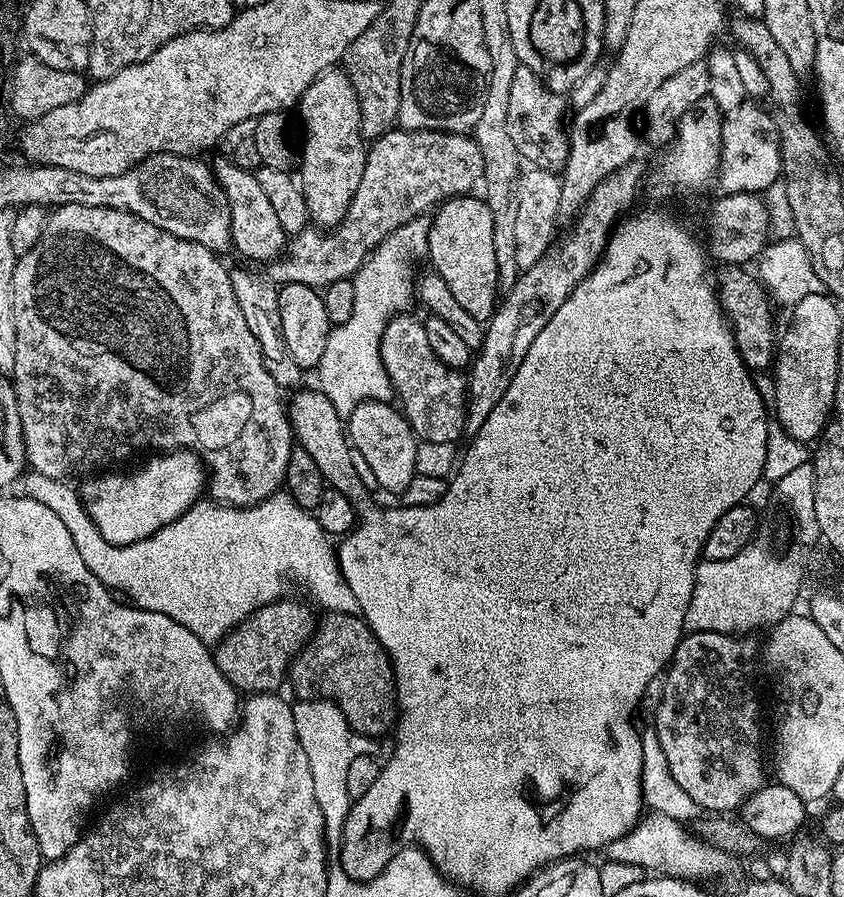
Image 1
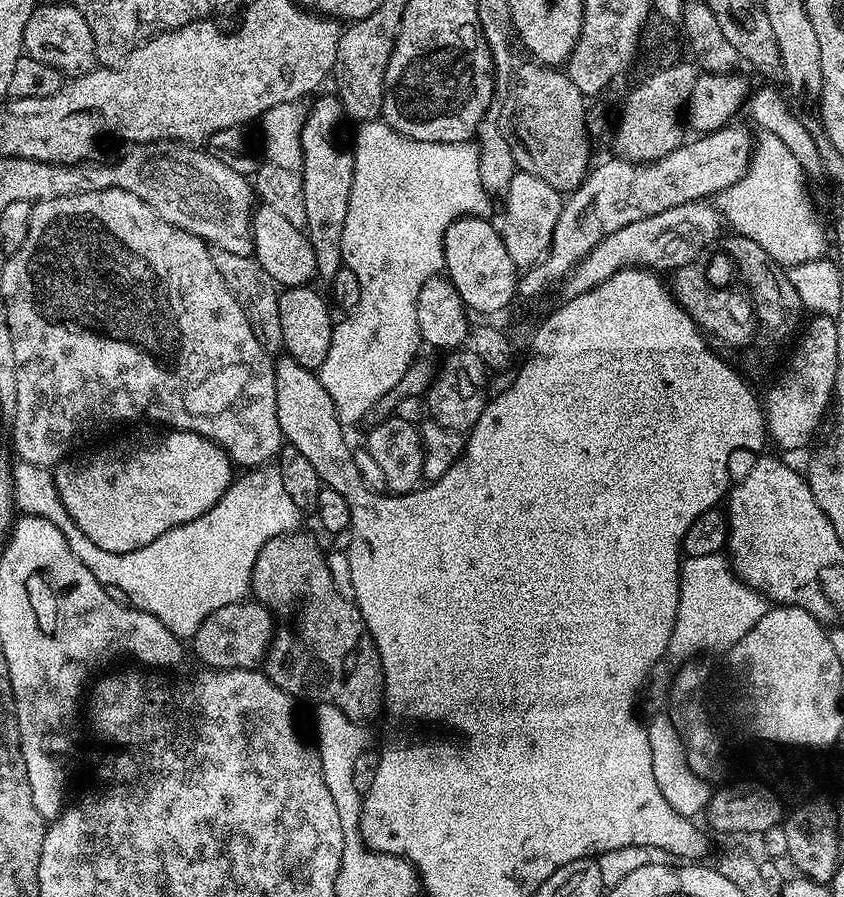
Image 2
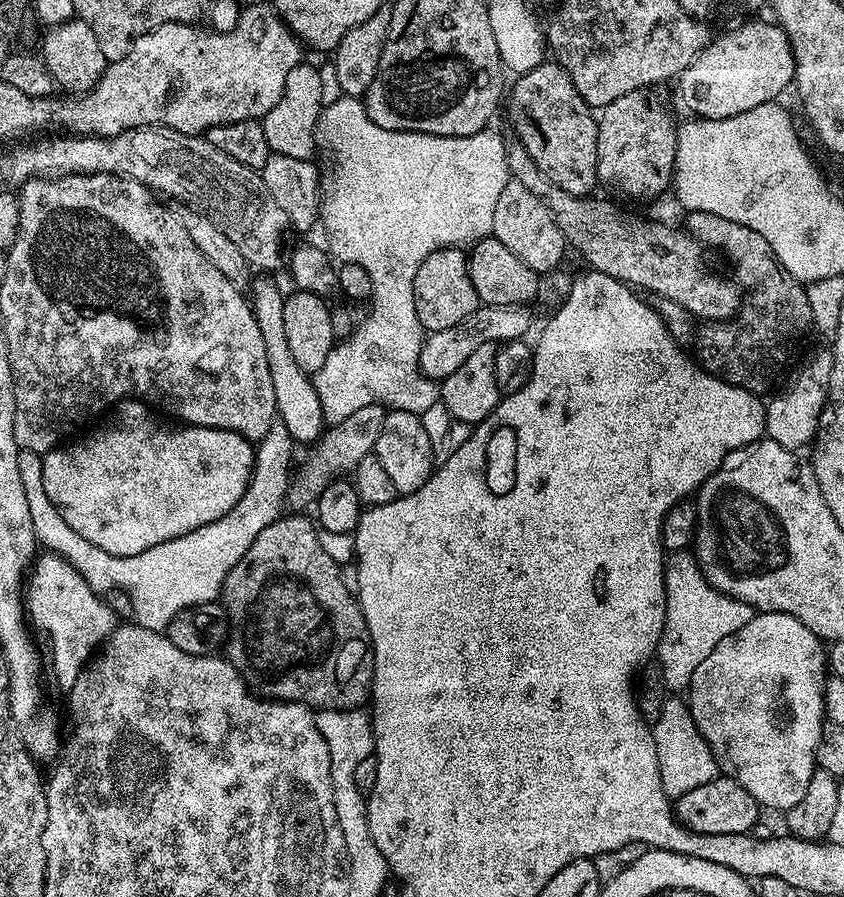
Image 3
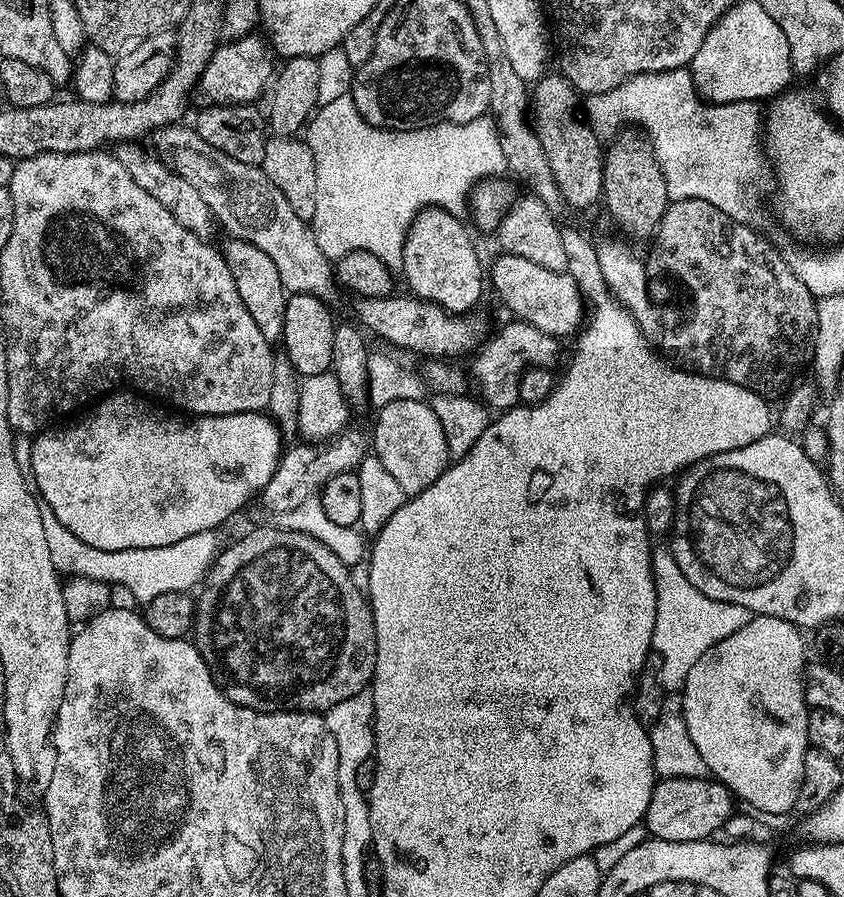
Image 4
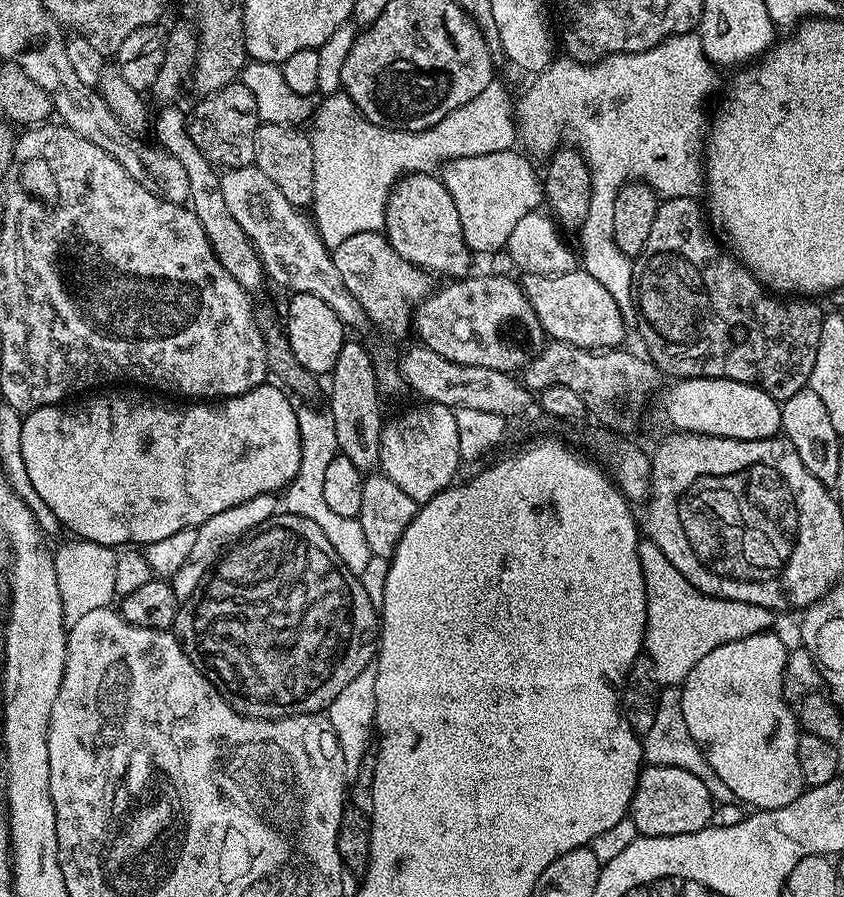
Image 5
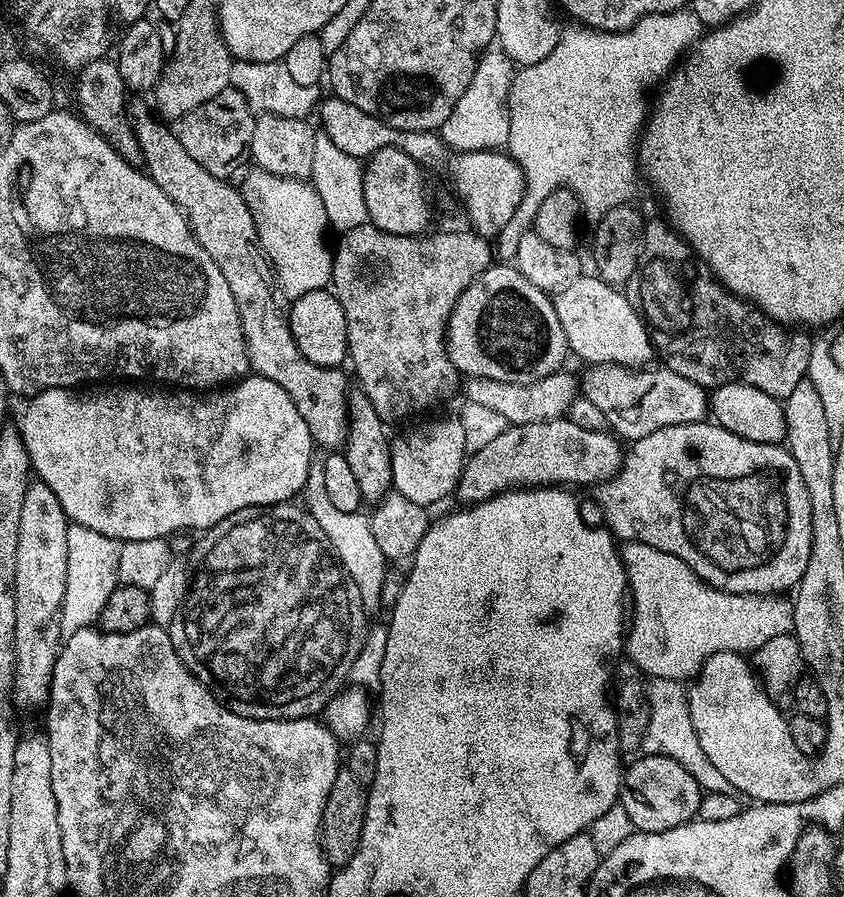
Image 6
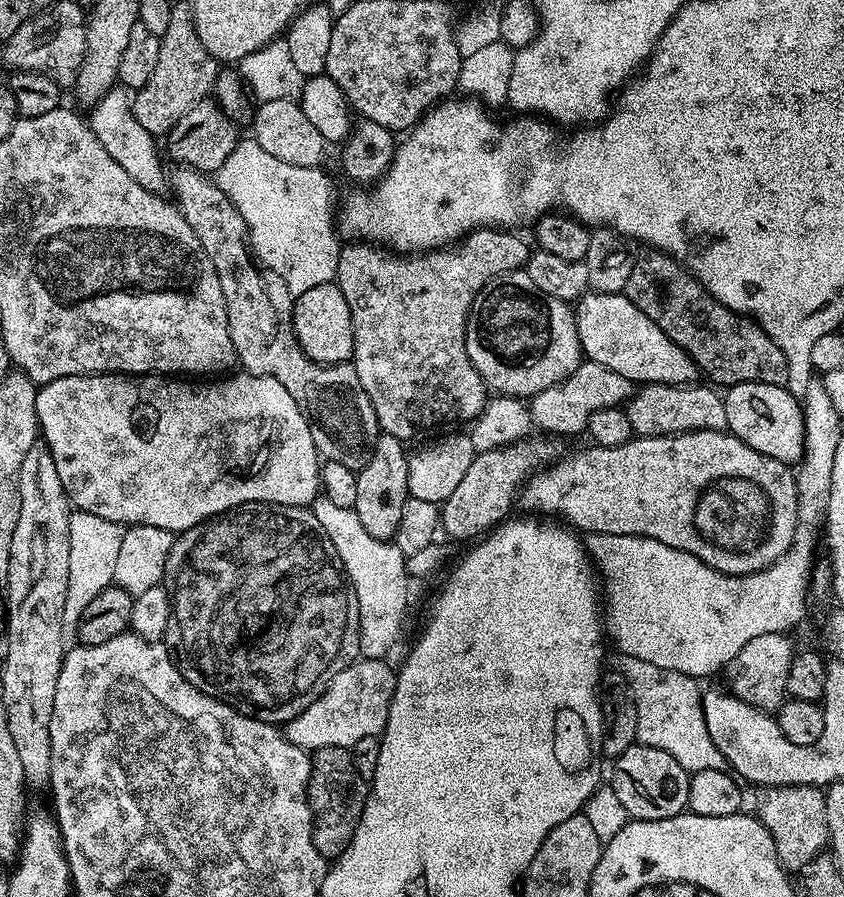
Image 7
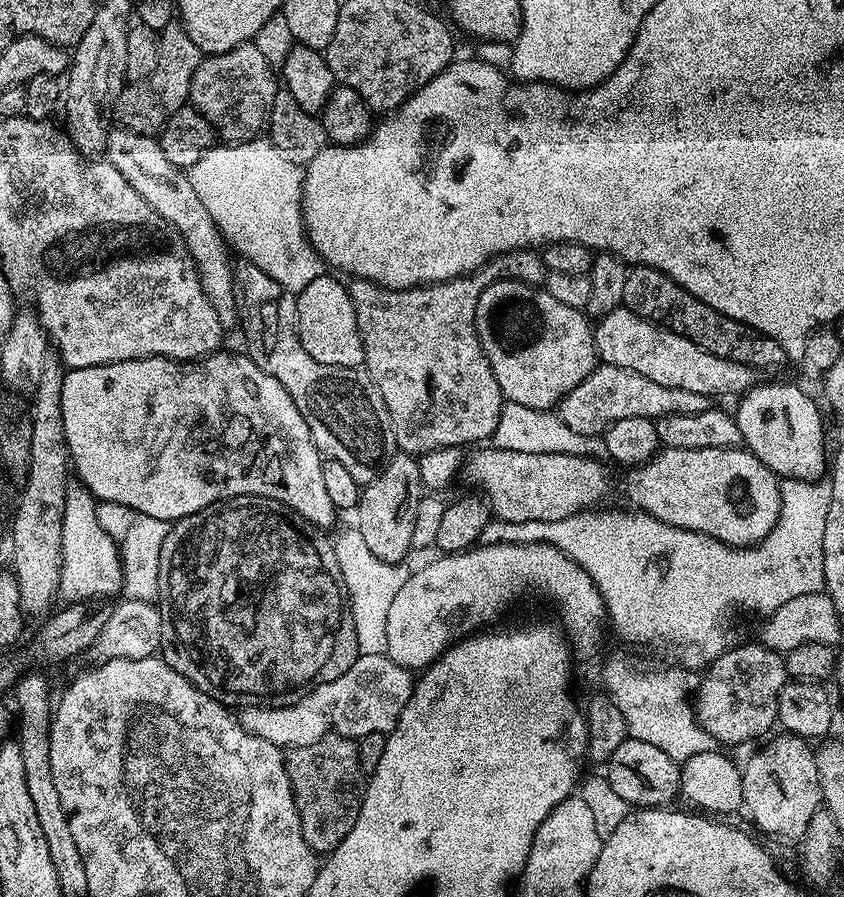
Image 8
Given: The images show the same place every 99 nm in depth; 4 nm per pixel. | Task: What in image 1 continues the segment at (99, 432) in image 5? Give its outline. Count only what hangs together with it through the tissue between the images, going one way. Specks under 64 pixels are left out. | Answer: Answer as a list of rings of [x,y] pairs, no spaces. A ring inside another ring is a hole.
[[[177,450],[155,456],[158,457],[149,464],[134,469],[133,472],[112,470],[107,474],[93,475],[81,483],[85,483],[84,485],[79,485],[78,491],[80,499],[84,502],[84,508],[90,514],[94,526],[98,526],[98,534],[102,534],[106,542],[114,546],[126,546],[139,540],[145,540],[146,537],[153,536],[162,526],[174,522],[185,512],[190,511],[201,499],[200,491],[203,493],[206,488],[206,465],[195,451]]]

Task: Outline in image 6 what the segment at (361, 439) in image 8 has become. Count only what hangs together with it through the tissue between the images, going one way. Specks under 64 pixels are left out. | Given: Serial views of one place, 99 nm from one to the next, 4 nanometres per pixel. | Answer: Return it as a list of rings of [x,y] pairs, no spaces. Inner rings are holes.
[[[136,98],[133,104],[131,101],[126,109],[140,147],[143,167],[162,194],[180,207],[181,214],[188,218],[194,238],[203,246],[206,254],[214,258],[218,270],[222,270],[222,278],[226,278],[230,294],[234,294],[234,302],[238,306],[251,371],[286,390],[319,447],[321,444],[324,450],[343,449],[348,434],[350,385],[340,368],[318,366],[306,359],[302,350],[298,350],[290,330],[290,301],[282,294],[275,271],[260,250],[256,223],[243,195],[237,189],[235,192],[227,179],[210,174],[210,170],[202,170],[202,166],[198,166],[198,162],[186,154],[175,131],[157,119],[153,109],[149,105],[148,109],[140,100],[143,99]]]

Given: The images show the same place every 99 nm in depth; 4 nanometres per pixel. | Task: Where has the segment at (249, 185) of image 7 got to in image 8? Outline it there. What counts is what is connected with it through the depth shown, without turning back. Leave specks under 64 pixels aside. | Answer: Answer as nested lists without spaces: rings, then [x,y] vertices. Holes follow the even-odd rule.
[[[257,138],[244,144],[214,146],[194,162],[187,173],[198,198],[202,198],[202,206],[210,210],[210,218],[214,218],[225,241],[235,251],[237,248],[247,263],[270,274],[278,286],[298,294],[306,290],[314,278],[325,275],[326,265],[312,249],[308,233],[304,231],[304,168],[284,157],[282,150],[275,148],[271,140]]]

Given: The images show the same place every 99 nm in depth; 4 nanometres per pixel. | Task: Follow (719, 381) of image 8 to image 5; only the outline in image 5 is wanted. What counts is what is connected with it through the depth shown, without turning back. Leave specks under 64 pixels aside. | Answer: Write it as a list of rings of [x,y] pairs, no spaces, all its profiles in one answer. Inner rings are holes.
[[[577,270],[557,276],[527,274],[523,279],[524,297],[534,306],[545,337],[593,350],[612,350],[623,345],[620,343],[624,340],[626,317],[618,310],[614,298],[610,298],[610,290],[606,290],[598,278]]]

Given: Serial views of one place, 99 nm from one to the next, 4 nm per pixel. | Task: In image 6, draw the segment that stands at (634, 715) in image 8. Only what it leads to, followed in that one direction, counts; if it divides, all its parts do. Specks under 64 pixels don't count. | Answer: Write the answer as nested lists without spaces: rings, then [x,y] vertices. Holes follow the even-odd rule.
[[[651,679],[646,686],[648,693],[648,725],[642,738],[640,752],[646,756],[665,756],[674,758],[682,770],[691,774],[704,792],[729,791],[726,778],[718,774],[714,762],[706,758],[702,751],[702,742],[698,742],[698,734],[694,734],[694,722],[690,722],[690,706],[688,693],[681,681],[674,679]]]

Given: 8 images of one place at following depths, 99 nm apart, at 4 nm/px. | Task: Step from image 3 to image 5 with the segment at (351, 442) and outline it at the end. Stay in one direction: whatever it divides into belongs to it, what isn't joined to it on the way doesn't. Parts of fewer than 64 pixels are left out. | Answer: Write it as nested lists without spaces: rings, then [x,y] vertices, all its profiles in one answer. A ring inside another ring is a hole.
[[[262,493],[258,494],[257,497],[250,498],[249,501],[240,502],[236,506],[230,506],[229,509],[219,511],[218,514],[214,514],[204,524],[197,527],[194,547],[190,550],[186,562],[170,577],[172,590],[177,601],[191,601],[202,581],[213,571],[214,565],[222,553],[231,548],[237,540],[242,539],[247,532],[254,531],[259,524],[266,522],[271,516],[277,515],[277,512],[277,497],[273,493]]]

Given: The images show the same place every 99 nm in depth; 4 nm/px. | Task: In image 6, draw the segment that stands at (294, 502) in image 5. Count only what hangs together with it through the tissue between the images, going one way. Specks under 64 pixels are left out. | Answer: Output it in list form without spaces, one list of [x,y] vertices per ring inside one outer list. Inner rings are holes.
[[[313,462],[309,466],[308,481],[302,491],[303,507],[322,526],[326,538],[330,538],[330,546],[336,551],[336,556],[340,560],[340,565],[348,572],[348,577],[358,586],[358,594],[362,598],[365,609],[373,610],[380,604],[380,599],[384,598],[388,604],[393,604],[398,598],[398,594],[404,588],[406,579],[405,571],[398,566],[388,571],[389,561],[385,559],[374,532],[371,530],[369,517],[363,511],[347,512],[338,510],[330,503],[330,498],[326,494],[326,485],[322,475],[322,466],[319,462]]]

